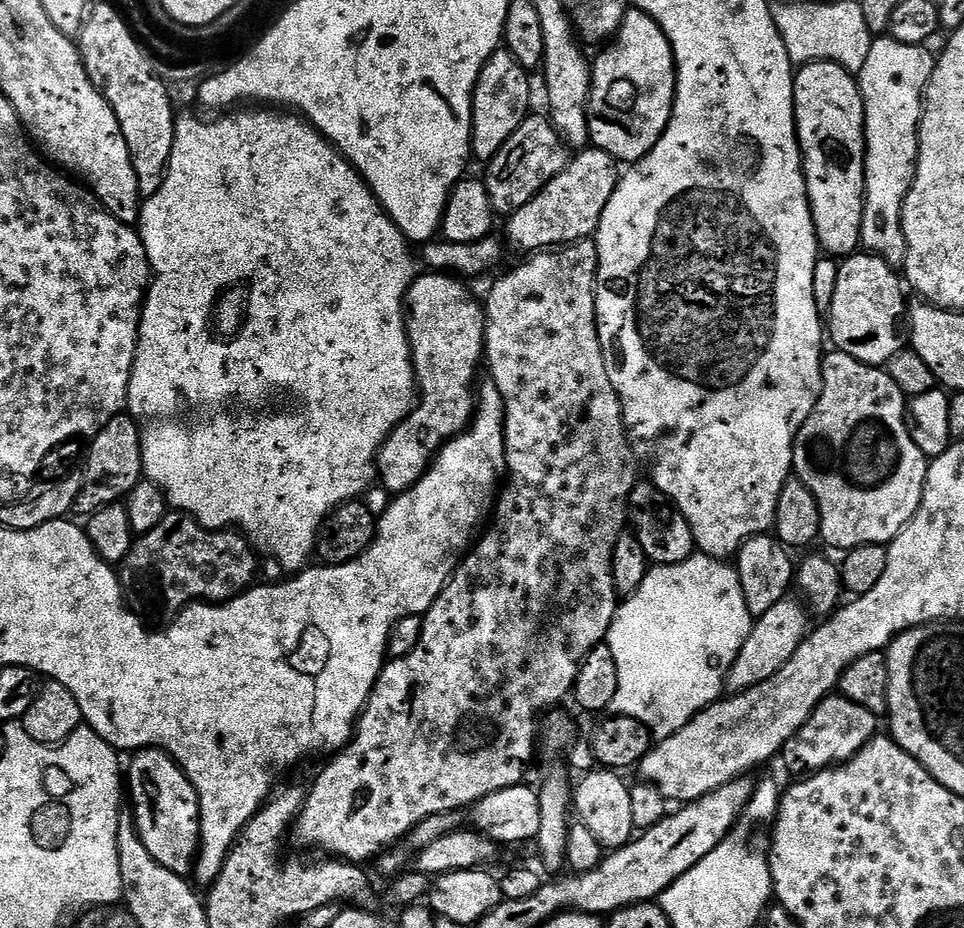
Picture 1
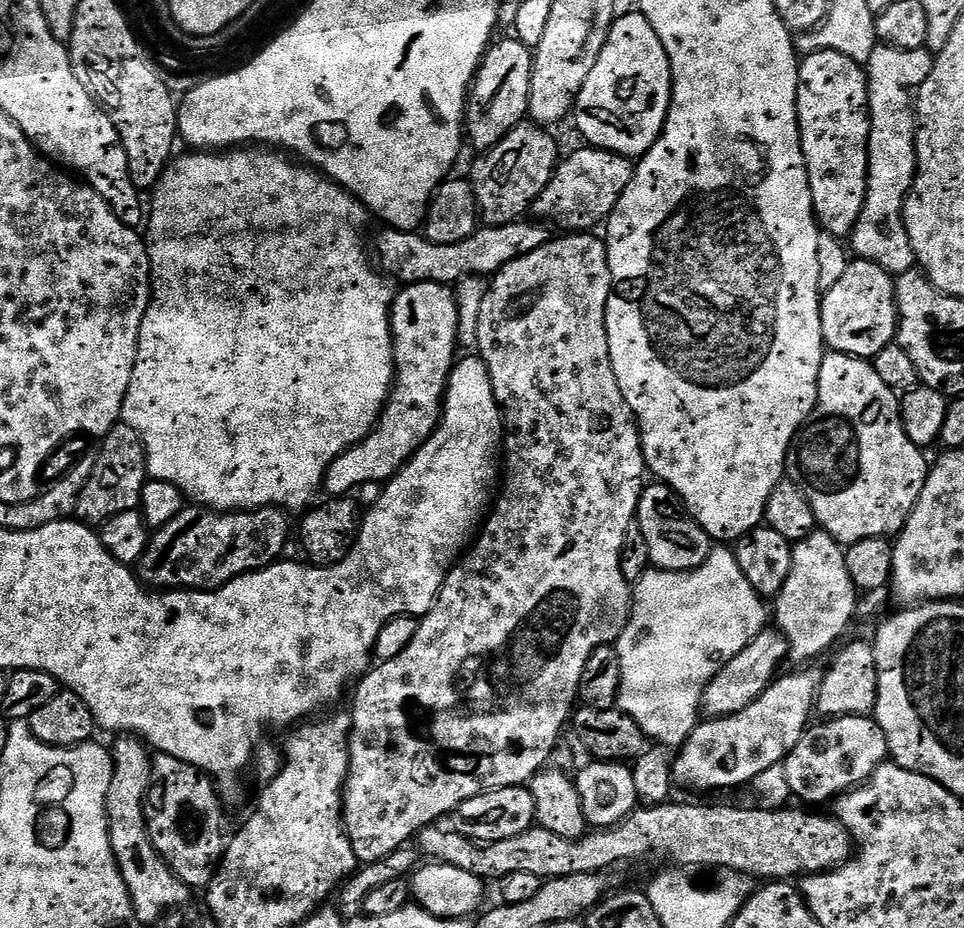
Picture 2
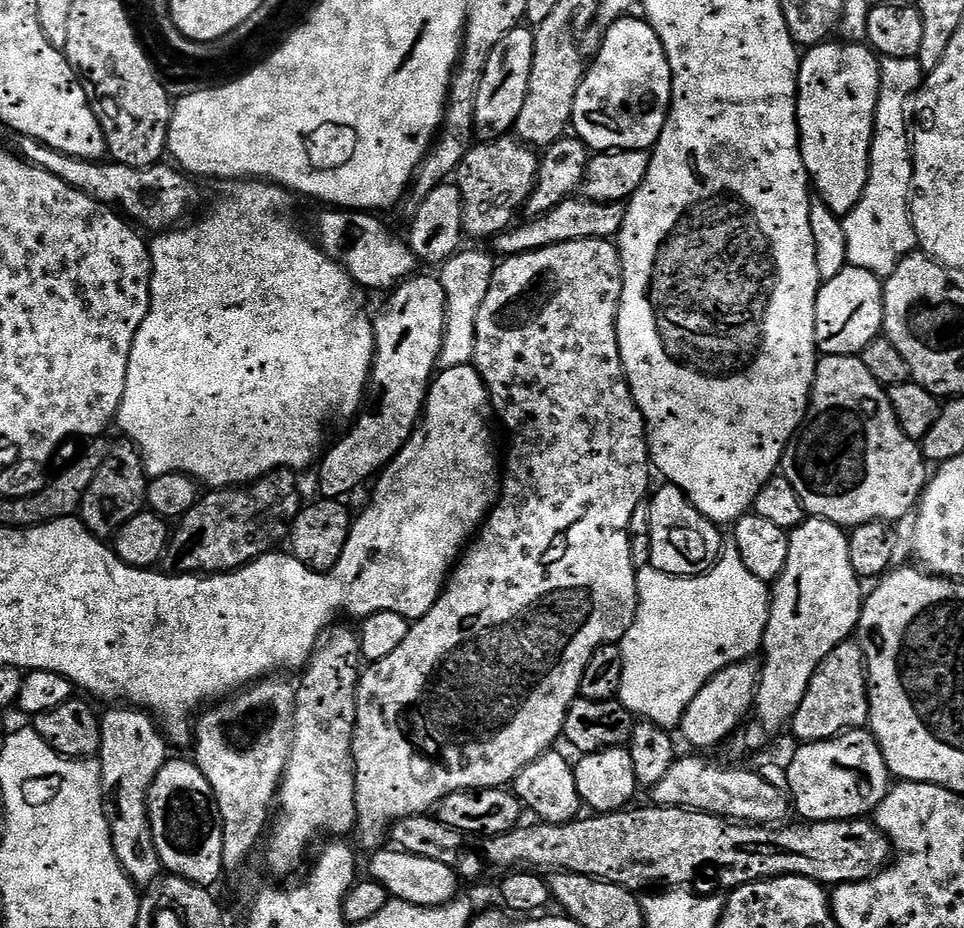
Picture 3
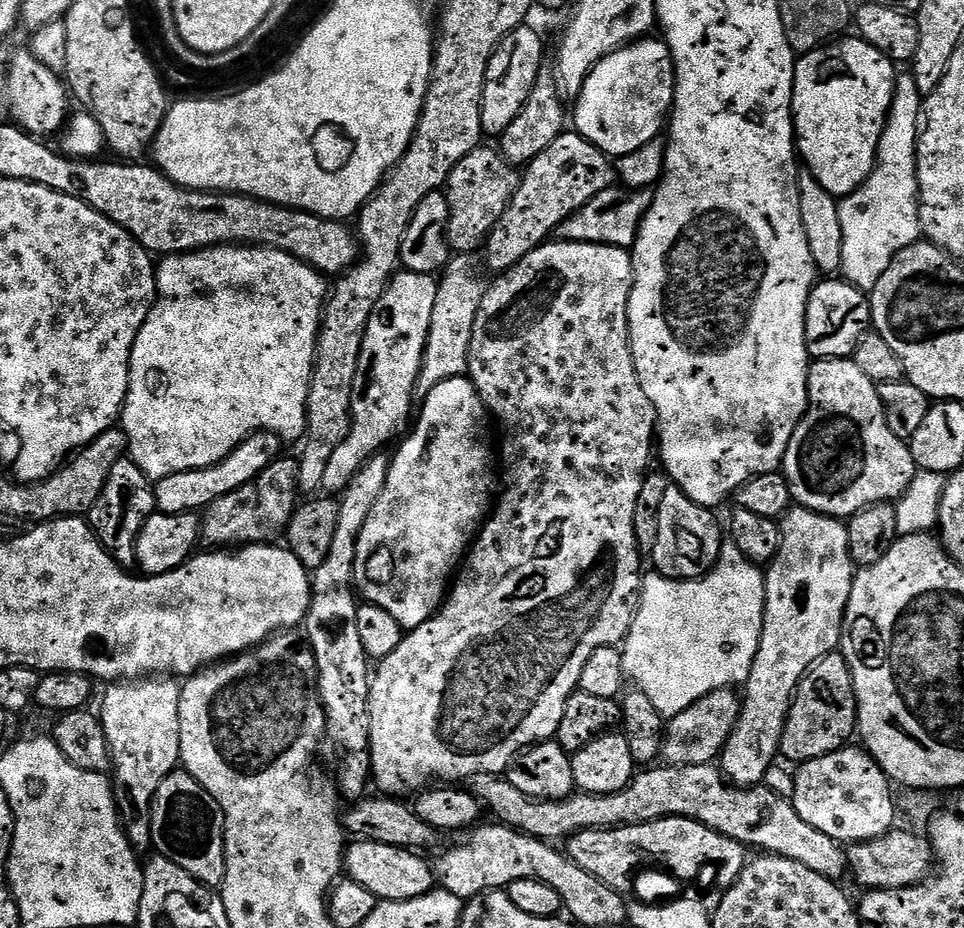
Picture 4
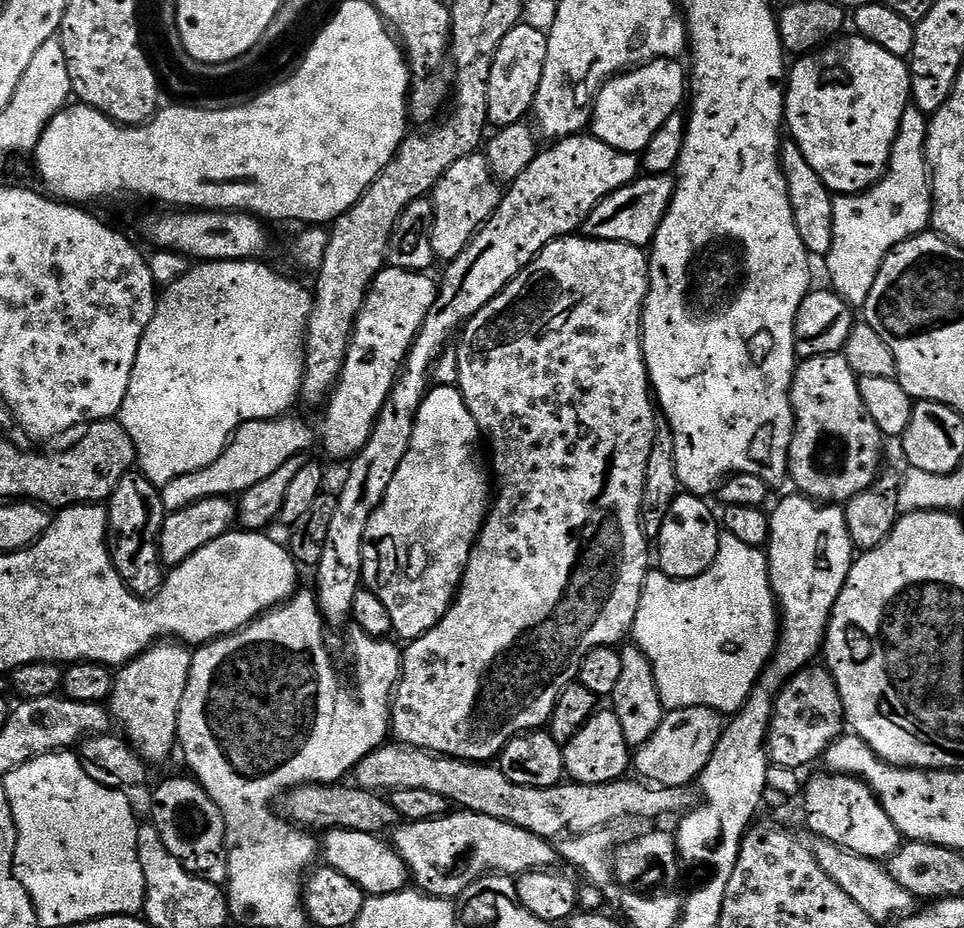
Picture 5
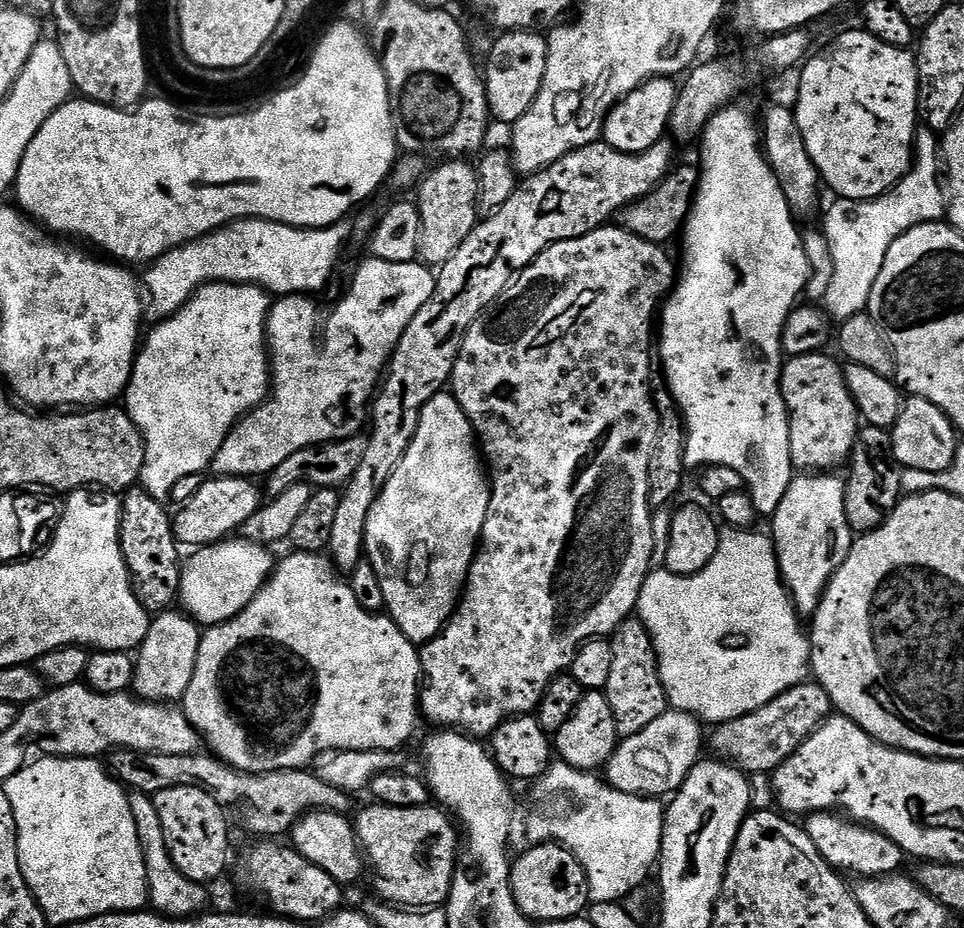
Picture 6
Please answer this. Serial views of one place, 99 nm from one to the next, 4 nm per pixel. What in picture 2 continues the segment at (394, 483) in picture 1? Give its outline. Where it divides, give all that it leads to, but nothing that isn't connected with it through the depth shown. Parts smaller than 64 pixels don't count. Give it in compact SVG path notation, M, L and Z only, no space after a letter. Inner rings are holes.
M422 282L401 287L392 301L392 349L396 359L396 379L392 394L384 405L371 434L360 444L348 448L330 467L326 477L327 495L344 498L351 490L359 490L366 482L384 484L392 479L407 464L414 453L432 436L432 431L440 423L440 413L444 406L444 393L448 391L448 379L452 366L458 359L459 306L455 291L449 285Z

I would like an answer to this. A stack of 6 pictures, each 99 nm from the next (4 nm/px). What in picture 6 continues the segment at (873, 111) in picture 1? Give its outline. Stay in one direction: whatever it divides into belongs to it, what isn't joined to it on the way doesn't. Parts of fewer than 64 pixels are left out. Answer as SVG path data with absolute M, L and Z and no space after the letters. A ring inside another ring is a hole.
M924 126L916 133L912 167L889 192L873 200L837 199L836 204L829 206L822 231L830 242L834 278L830 278L830 290L826 290L822 304L833 321L849 320L867 309L870 290L874 290L882 262L886 262L886 250L894 246L899 236L914 226L945 219L946 188L941 176L942 160L938 155L937 137L931 128Z

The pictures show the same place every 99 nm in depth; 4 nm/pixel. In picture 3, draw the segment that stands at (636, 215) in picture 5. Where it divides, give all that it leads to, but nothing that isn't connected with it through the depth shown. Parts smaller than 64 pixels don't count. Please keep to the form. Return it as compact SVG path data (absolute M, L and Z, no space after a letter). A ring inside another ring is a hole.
M587 198L566 199L558 206L554 206L554 210L550 210L541 216L525 219L525 224L517 223L515 226L509 226L498 233L494 238L495 255L500 258L507 258L534 250L542 250L546 246L554 246L562 242L612 240L620 235L625 209L623 203L600 204L597 200Z

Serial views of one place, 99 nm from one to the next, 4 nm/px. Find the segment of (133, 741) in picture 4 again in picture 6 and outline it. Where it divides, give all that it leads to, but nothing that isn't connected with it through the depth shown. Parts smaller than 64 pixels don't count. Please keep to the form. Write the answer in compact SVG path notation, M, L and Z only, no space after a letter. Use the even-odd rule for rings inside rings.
M183 611L159 613L149 623L146 638L134 656L136 673L132 679L132 688L135 695L141 700L153 700L156 704L183 701L190 686L190 678L194 678L194 666L198 666L201 635L201 625Z

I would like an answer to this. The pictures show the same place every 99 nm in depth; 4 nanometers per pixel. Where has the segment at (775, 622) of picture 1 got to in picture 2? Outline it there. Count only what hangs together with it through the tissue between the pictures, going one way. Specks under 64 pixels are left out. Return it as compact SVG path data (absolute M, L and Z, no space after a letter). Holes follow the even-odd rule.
M778 630L760 632L758 638L754 638L754 642L750 642L750 646L742 650L742 654L738 654L730 663L725 664L722 671L704 688L703 711L708 711L709 717L719 718L733 716L746 710L750 702L757 700L772 685L781 671L780 663L787 660L788 643L783 634Z

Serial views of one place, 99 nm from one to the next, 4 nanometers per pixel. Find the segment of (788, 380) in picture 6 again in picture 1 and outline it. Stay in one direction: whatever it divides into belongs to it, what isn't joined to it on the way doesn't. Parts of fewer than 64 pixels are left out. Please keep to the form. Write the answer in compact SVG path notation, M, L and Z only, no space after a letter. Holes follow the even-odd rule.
M832 350L829 356L827 353L823 357L822 378L824 379L824 385L820 388L818 402L814 406L810 418L806 418L806 422L801 426L800 432L796 436L796 443L792 446L792 466L795 479L801 480L810 490L810 494L814 494L814 498L818 502L818 510L820 511L820 540L823 543L828 543L832 548L840 548L839 550L857 548L867 544L887 546L914 518L914 514L922 502L924 483L928 477L928 466L930 463L929 457L924 456L922 450L918 450L918 446L914 446L914 438L910 438L908 417L906 415L906 397L902 390L898 390L896 383L888 377L888 373L883 367L863 364L861 360L855 360L850 354L839 350Z

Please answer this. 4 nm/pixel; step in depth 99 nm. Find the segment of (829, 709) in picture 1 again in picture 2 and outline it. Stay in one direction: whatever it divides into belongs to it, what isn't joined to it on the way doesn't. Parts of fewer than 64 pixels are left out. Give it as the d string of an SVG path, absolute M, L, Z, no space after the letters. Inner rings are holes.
M833 716L819 722L804 729L798 746L783 763L793 797L805 800L800 802L808 806L835 801L837 796L868 783L874 770L890 756L886 734L872 716Z

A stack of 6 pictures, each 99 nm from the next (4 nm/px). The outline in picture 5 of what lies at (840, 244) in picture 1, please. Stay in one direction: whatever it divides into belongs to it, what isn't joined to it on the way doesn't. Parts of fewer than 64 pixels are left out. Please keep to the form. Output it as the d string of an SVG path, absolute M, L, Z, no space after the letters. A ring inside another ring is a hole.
M859 34L851 35L845 35L843 38L837 39L831 46L825 46L817 51L808 53L806 56L799 57L793 63L796 64L793 68L791 65L790 75L786 80L786 95L784 98L784 119L787 131L792 131L789 132L791 139L795 140L796 145L802 150L802 154L806 154L806 162L810 162L810 166L814 166L814 174L818 174L818 178L822 178L822 182L829 192L845 196L852 196L855 192L865 192L866 189L877 184L883 178L885 172L888 171L888 159L892 156L892 144L895 142L896 137L900 135L902 114L910 107L912 94L912 79L908 73L908 65L901 57L886 54L886 50L882 50L882 46L874 46L874 42L870 42L864 36Z

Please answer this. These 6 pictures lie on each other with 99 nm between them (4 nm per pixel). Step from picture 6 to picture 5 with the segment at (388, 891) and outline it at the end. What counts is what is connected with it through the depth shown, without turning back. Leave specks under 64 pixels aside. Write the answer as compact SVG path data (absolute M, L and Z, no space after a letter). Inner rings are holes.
M452 810L447 816L439 816L433 820L413 820L401 823L391 833L390 840L397 855L404 860L411 883L424 895L439 898L458 898L474 881L489 874L515 878L527 872L542 872L551 869L555 865L552 863L558 860L557 847L547 840L538 838L538 834L530 834L530 830L522 830L510 822L502 822L486 814L463 810Z

